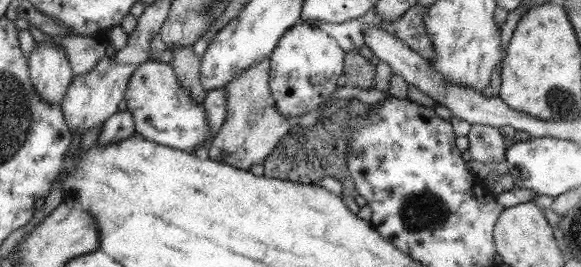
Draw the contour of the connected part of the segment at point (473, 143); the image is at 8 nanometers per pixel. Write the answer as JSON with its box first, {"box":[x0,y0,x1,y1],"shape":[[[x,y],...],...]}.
{"box":[466,124,507,164],"shape":[[[485,124],[470,125],[466,137],[471,160],[483,164],[496,164],[505,160],[507,139],[501,136],[498,128]]]}

